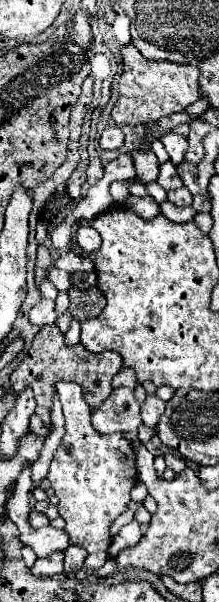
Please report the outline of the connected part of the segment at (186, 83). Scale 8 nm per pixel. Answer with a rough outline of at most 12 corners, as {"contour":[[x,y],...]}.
{"contour":[[132,43],[112,109],[118,125],[156,123],[200,99],[200,71],[150,61]]}

